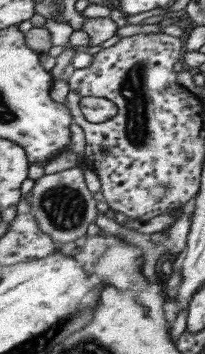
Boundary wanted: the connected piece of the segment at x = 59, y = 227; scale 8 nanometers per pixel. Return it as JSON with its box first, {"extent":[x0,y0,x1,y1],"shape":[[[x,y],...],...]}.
{"extent":[32,166,100,244],"shape":[[[75,166],[59,173],[44,174],[34,186],[32,212],[37,223],[45,233],[51,234],[54,241],[59,244],[77,242],[85,236],[91,223],[97,221],[97,202],[100,197],[87,189],[83,170]]]}

